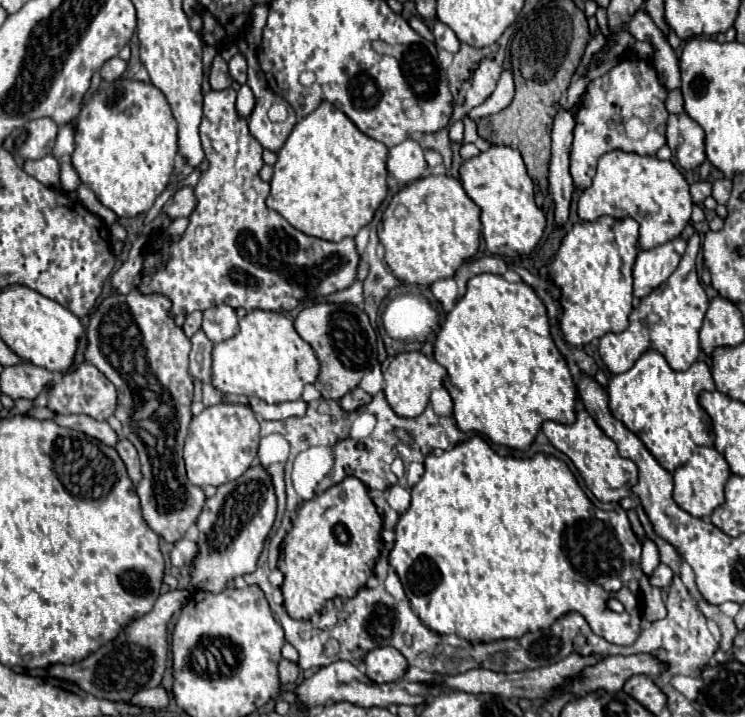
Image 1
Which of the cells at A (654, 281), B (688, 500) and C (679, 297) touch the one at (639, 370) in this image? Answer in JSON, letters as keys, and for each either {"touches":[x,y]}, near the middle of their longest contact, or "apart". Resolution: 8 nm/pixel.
{"A":"apart","B":{"touches":[690,455]},"C":{"touches":[661,355]}}

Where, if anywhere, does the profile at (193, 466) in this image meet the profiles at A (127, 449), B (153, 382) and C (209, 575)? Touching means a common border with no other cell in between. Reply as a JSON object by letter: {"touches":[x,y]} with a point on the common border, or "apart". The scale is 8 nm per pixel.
{"A":"apart","B":{"touches":[184,459]},"C":{"touches":[239,476]}}

